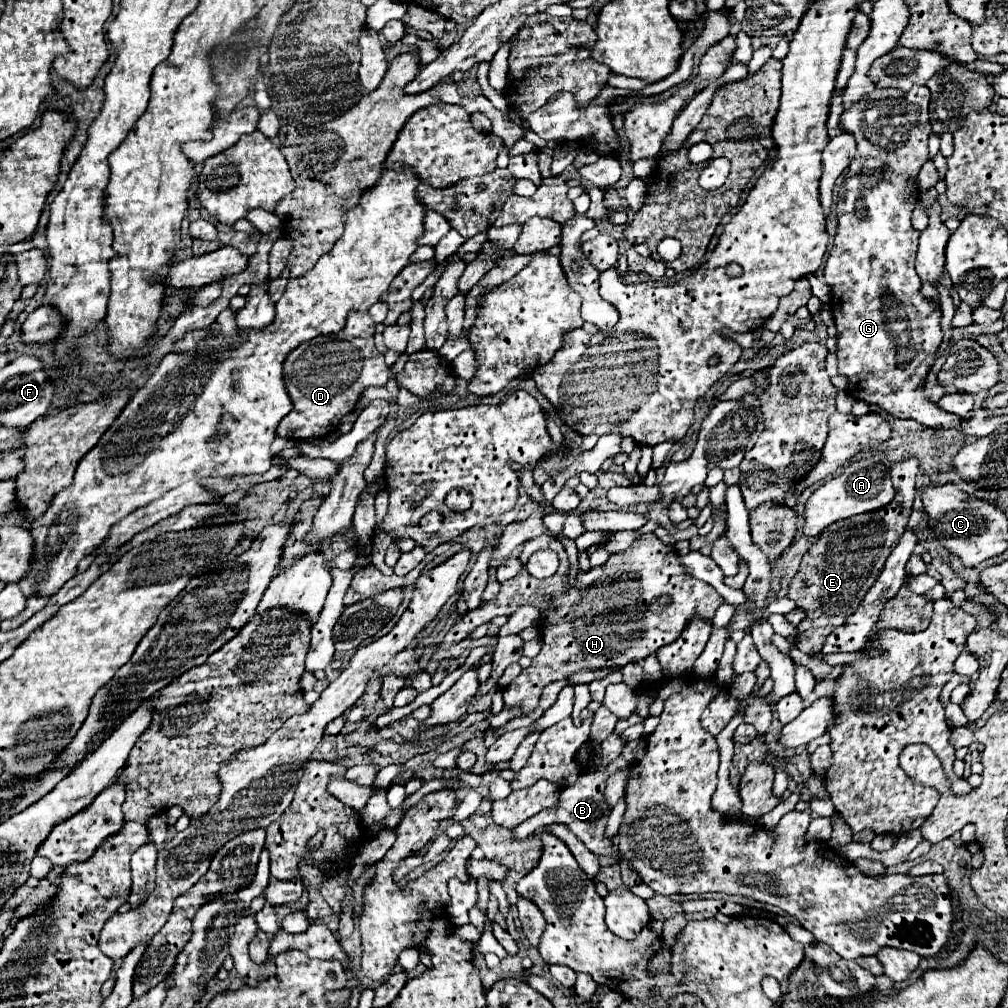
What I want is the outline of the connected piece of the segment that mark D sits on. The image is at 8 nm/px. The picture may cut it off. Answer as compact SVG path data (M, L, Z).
M351 311L345 327L337 335L329 335L323 343L301 343L283 363L283 381L291 397L293 409L279 423L279 437L303 441L321 439L333 433L341 419L351 413L369 385L385 385L389 367L373 343L375 323L367 311Z

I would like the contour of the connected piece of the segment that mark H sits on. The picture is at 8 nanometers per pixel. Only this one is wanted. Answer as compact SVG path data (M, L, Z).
M653 533L641 535L629 549L611 555L605 565L587 573L579 571L577 583L569 589L565 587L569 559L555 537L551 545L559 555L559 571L547 579L537 579L527 573L525 565L533 555L535 545L539 545L539 539L543 537L523 543L523 551L519 555L523 569L509 581L501 583L499 595L493 601L483 601L477 609L469 611L451 627L441 643L441 647L447 649L451 643L467 639L475 627L489 623L489 619L497 615L511 615L517 605L535 605L543 611L539 625L543 629L543 647L539 655L533 657L533 663L523 669L509 687L503 689L505 709L519 707L523 715L531 715L539 705L543 689L553 681L565 679L573 671L603 667L619 669L627 663L639 663L659 651L659 647L679 639L693 617L703 621L713 619L717 607L723 603L723 597L713 587L705 585L705 581L691 577L679 563L677 551Z

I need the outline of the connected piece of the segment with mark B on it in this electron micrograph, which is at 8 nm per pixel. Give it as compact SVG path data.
M620 755L607 766L599 766L593 768L593 770L583 771L573 785L561 789L561 803L559 803L559 807L555 807L555 811L541 811L541 813L529 817L527 821L523 821L521 825L515 827L515 837L523 839L523 837L531 835L533 831L537 831L539 827L553 825L553 823L565 823L585 843L585 847L589 851L593 851L595 855L609 855L609 857L613 857L613 859L619 861L619 865L621 865L621 877L623 877L625 887L637 885L639 883L639 877L627 867L627 861L619 857L619 853L615 851L615 845L609 839L605 839L605 835L603 835L603 829L605 829L605 823L607 823L607 815L609 815L609 807L603 801L605 781L607 781L609 775L627 770L628 767L629 763Z

